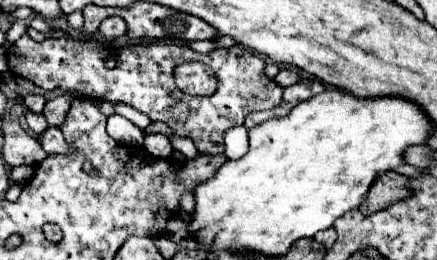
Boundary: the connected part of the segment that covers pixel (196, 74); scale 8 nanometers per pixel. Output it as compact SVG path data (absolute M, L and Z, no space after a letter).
M179 63L175 83L187 95L211 95L217 89L217 75L203 63Z

